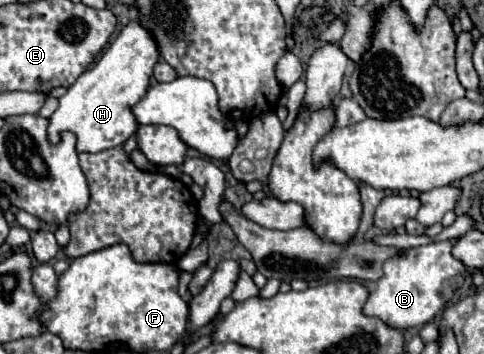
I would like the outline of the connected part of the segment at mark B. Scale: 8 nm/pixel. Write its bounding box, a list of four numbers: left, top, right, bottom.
[364,238,466,330]

